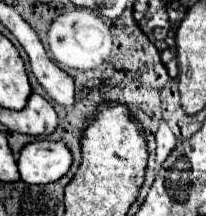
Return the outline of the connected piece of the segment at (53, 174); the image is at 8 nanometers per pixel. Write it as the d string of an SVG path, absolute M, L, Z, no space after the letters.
M31 141L21 149L17 165L25 183L53 183L69 171L71 151L63 141Z

